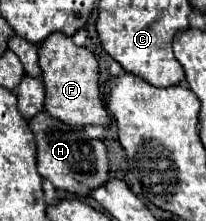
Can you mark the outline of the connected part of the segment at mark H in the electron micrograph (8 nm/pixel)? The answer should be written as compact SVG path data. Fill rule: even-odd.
M47 111L29 119L29 127L37 139L37 167L41 177L49 179L55 189L73 193L77 199L89 197L95 187L107 183L109 177L109 157L107 147L99 139L87 137L87 133L79 127L71 127L51 115Z

